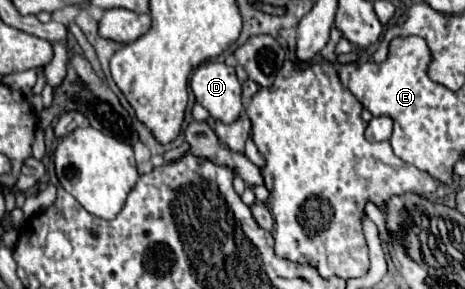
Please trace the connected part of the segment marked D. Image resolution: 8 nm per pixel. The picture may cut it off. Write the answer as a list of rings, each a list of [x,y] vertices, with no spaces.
[[[218,61],[202,63],[192,79],[190,87],[196,95],[196,101],[210,111],[212,119],[232,123],[242,111],[240,103],[240,81],[234,67]]]

